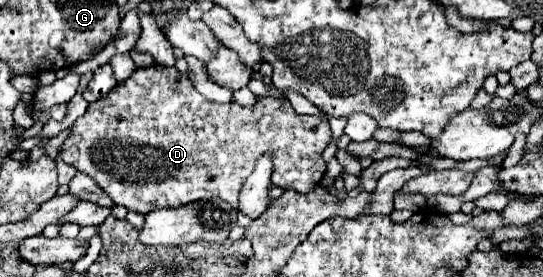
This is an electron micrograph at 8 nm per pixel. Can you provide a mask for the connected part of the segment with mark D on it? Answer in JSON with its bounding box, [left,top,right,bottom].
[60,67,332,215]

